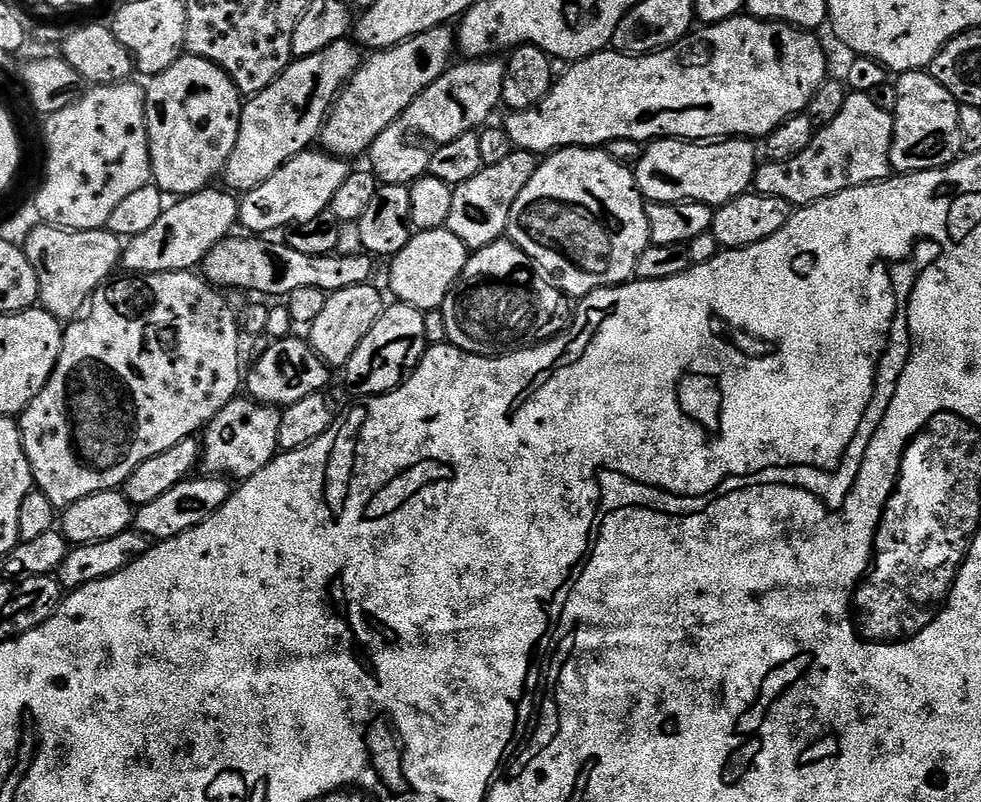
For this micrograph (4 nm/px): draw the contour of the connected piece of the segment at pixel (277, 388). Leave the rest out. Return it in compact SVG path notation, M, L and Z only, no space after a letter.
M296 334L273 339L269 348L256 360L256 365L246 372L246 392L257 404L287 406L310 398L310 394L324 392L328 384L329 365L312 349L307 339L299 340Z

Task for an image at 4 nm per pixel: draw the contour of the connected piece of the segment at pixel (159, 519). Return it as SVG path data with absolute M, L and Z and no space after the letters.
M196 474L187 480L178 482L178 486L166 490L166 494L154 498L150 502L139 505L134 512L135 531L148 537L149 541L169 540L210 518L228 501L234 488L223 476Z

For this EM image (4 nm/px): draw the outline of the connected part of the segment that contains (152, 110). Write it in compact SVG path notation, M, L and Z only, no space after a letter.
M181 55L180 59L173 62L167 70L158 73L157 76L151 77L147 81L144 109L146 110L146 122L148 123L148 145L150 146L150 158L152 159L152 178L154 184L162 193L167 194L169 197L172 195L172 198L192 196L194 193L203 190L203 188L209 187L215 181L212 179L215 176L217 179L223 173L226 162L234 150L234 142L238 142L242 97L231 78L214 62L210 62L206 58L198 58L197 56Z

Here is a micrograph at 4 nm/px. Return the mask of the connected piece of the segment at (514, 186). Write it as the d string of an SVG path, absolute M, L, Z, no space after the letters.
M514 150L510 158L502 162L486 164L474 178L466 178L466 182L455 185L452 189L454 202L450 205L450 218L446 225L470 250L485 248L501 239L508 231L510 210L518 194L522 194L526 182L534 178L534 170L538 163L535 152Z

